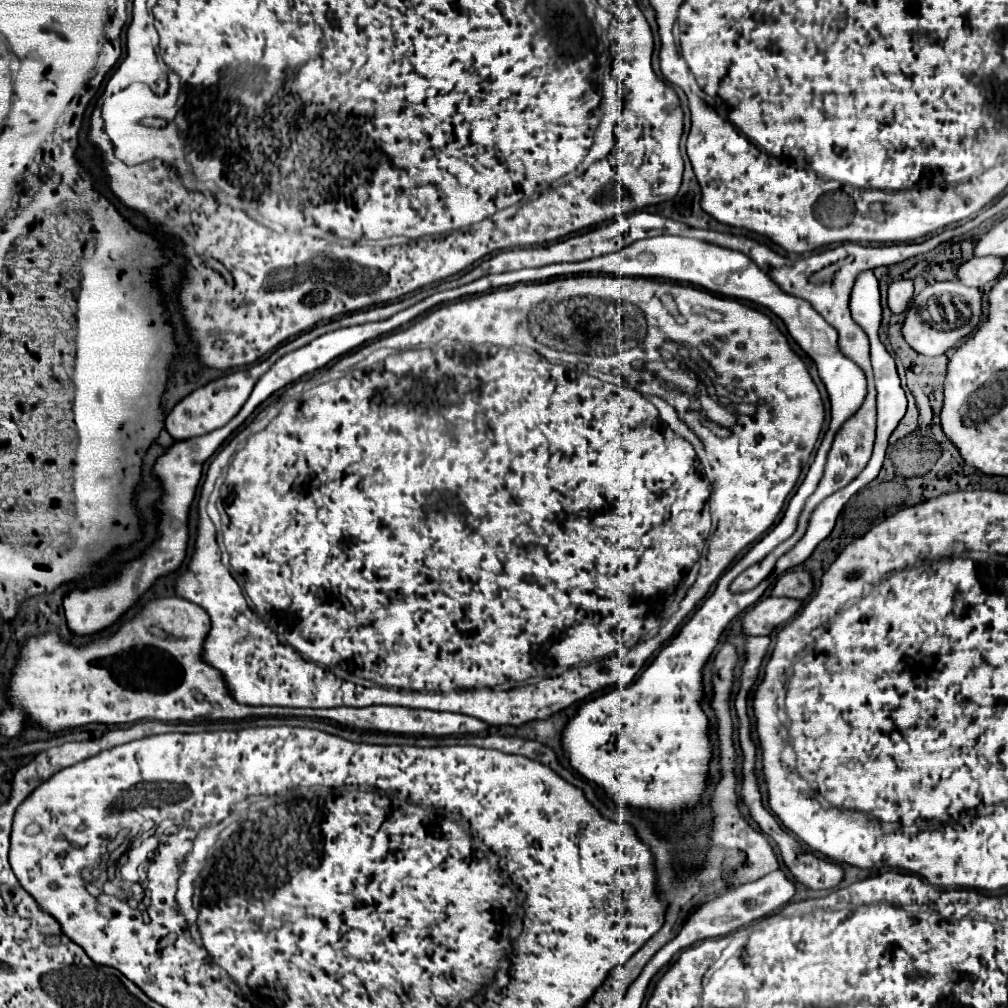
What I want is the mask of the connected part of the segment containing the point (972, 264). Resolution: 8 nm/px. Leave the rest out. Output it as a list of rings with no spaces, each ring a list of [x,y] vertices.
[[[986,256],[986,258],[972,258],[964,264],[960,264],[958,272],[956,272],[956,280],[960,284],[968,284],[968,286],[984,286],[988,282],[992,282],[1004,266],[1004,258],[996,258],[996,256]]]

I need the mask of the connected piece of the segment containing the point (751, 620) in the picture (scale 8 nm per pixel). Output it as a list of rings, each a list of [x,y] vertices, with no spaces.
[[[768,596],[746,610],[742,618],[742,634],[744,636],[768,636],[772,630],[786,624],[800,606],[802,606],[800,600]]]

